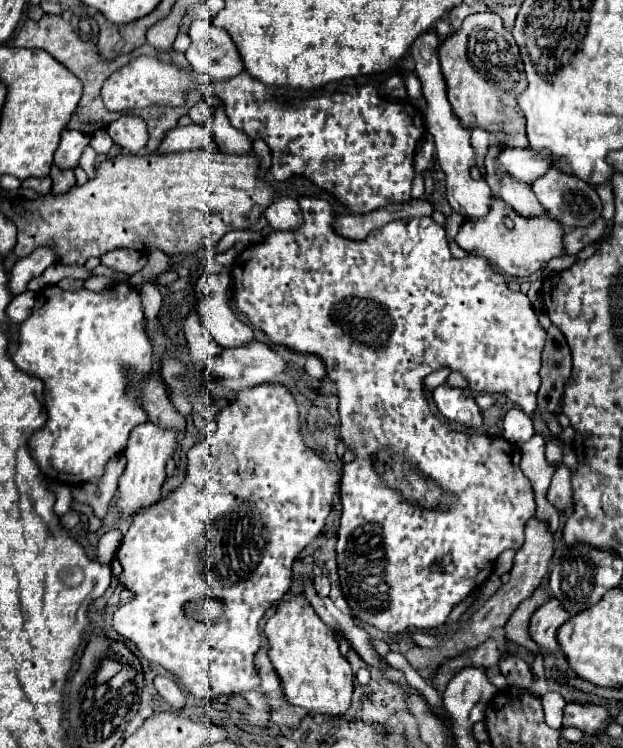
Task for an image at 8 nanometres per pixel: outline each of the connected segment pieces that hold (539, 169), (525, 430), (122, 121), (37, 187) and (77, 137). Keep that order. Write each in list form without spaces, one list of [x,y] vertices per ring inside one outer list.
[[[505,147],[497,153],[497,163],[517,181],[533,183],[551,167],[549,151]]]
[[[513,407],[513,409],[509,409],[509,411],[505,413],[505,417],[503,417],[503,437],[505,437],[509,443],[521,447],[521,445],[527,443],[533,435],[535,435],[533,421],[531,421],[531,417],[529,417],[525,411]]]
[[[121,115],[117,121],[113,121],[107,127],[107,133],[117,145],[133,153],[139,153],[147,145],[147,137],[149,137],[145,121],[137,115]]]
[[[45,177],[45,179],[27,179],[27,181],[23,181],[23,187],[33,189],[39,195],[47,195],[51,191],[51,179],[49,177]]]
[[[65,129],[61,135],[61,143],[55,151],[55,165],[61,169],[75,169],[87,145],[89,145],[87,135],[83,135],[81,131]]]

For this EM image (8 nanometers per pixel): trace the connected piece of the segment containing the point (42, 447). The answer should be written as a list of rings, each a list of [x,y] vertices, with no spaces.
[[[117,283],[105,293],[93,293],[89,289],[63,291],[57,285],[49,285],[37,293],[31,317],[21,323],[21,339],[13,363],[45,383],[45,407],[49,417],[45,427],[29,439],[29,447],[33,459],[51,481],[79,485],[91,479],[101,479],[107,461],[125,451],[131,429],[147,421],[139,401],[139,385],[131,387],[124,372],[125,368],[133,370],[133,379],[139,381],[141,375],[152,370],[153,348],[143,321],[139,291],[129,283]]]

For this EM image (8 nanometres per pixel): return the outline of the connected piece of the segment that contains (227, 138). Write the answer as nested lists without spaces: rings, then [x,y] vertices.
[[[223,103],[219,107],[215,107],[215,121],[211,125],[211,131],[223,153],[237,153],[237,155],[251,153],[251,139],[229,123]]]

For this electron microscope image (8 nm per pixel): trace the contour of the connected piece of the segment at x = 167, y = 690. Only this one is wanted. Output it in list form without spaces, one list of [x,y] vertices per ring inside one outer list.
[[[157,675],[157,677],[155,677],[155,689],[157,689],[159,695],[171,705],[171,709],[179,711],[179,709],[185,705],[185,697],[183,697],[179,685],[177,685],[171,677]]]

